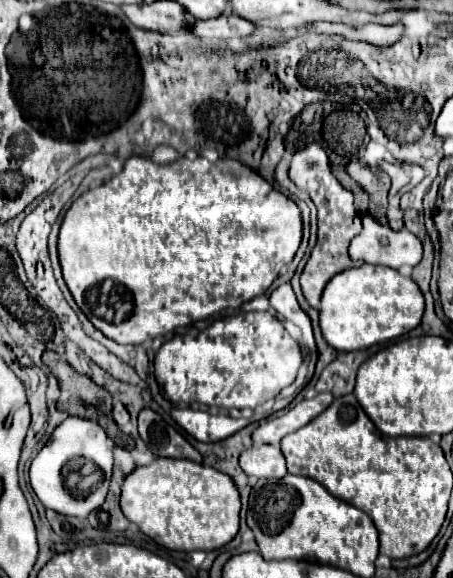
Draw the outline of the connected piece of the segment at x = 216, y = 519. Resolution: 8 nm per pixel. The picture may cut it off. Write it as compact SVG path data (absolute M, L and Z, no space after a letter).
M155 458L147 466L137 466L123 480L119 504L129 522L137 524L143 534L171 550L215 550L233 540L233 536L239 532L241 500L235 484L231 484L231 478L227 474L191 460Z

